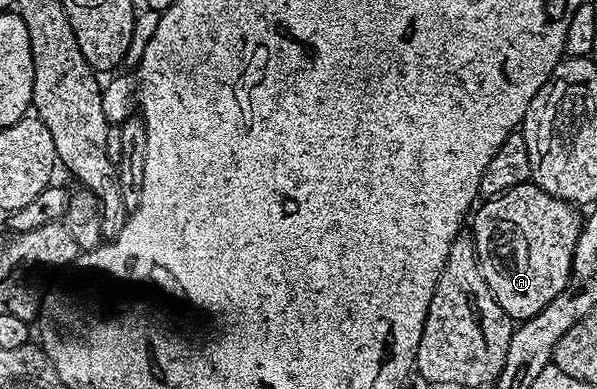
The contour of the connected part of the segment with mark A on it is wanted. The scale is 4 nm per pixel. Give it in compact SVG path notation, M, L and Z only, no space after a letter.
M534 182L484 199L474 209L475 221L471 228L469 224L469 232L475 238L479 269L493 298L512 321L533 318L565 290L581 227L580 213L575 212L576 205L553 198Z

